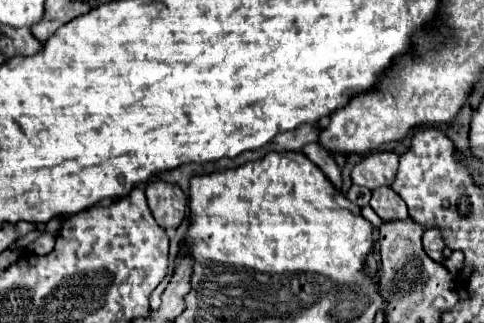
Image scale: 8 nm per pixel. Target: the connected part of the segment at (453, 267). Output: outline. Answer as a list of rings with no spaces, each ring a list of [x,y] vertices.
[[[454,250],[454,252],[450,254],[450,258],[446,258],[442,264],[444,264],[450,272],[460,272],[462,266],[464,266],[464,254],[462,254],[460,250]]]

